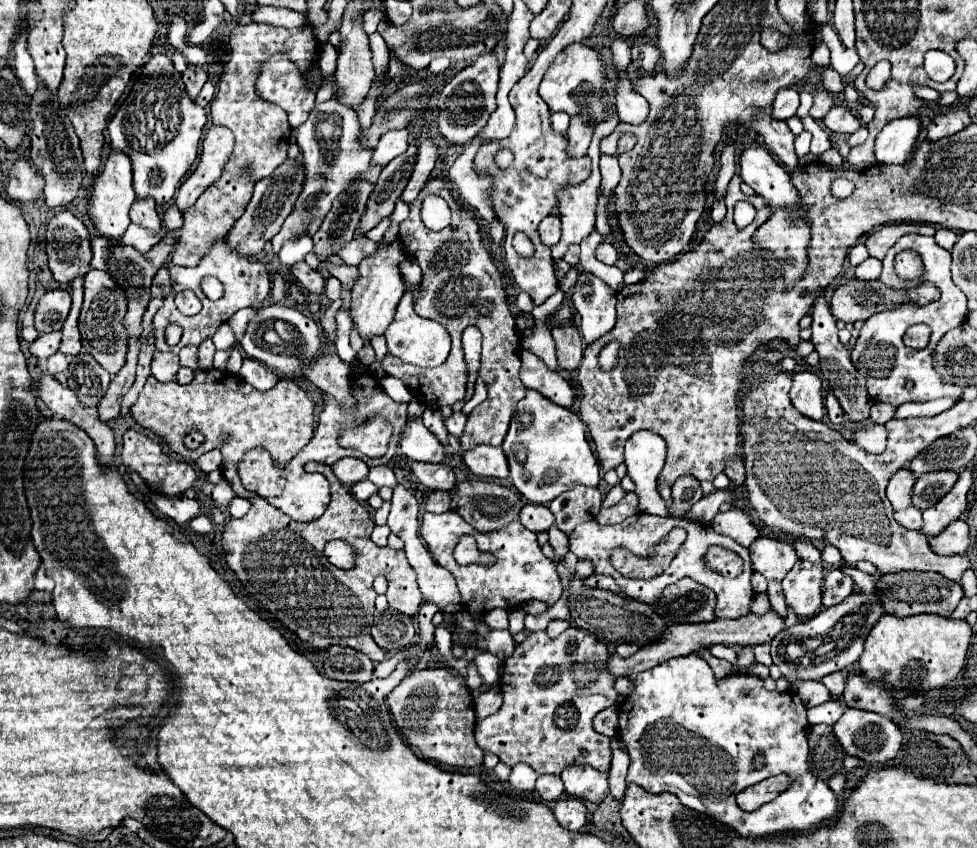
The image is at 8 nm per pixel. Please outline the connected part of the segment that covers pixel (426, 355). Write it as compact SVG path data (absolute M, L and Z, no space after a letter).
M406 291L402 295L402 299L396 307L396 313L394 313L394 321L386 329L384 337L388 341L388 351L394 357L400 357L402 361L418 365L418 367L438 367L446 361L446 357L450 353L450 335L448 335L448 331L440 323L422 319L414 313L414 297L412 297L410 291Z

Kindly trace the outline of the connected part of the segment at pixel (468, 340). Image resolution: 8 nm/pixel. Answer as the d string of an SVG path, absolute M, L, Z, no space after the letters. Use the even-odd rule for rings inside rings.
M468 327L462 335L462 346L464 358L468 369L468 383L466 394L462 401L458 401L452 406L454 411L459 411L464 404L474 395L476 380L478 379L478 369L480 369L482 334L476 327Z

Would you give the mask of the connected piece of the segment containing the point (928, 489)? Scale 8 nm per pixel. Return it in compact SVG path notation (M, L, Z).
M934 471L934 473L924 473L916 479L916 485L912 489L912 505L918 509L928 509L952 489L952 481L958 479L958 473L954 471Z

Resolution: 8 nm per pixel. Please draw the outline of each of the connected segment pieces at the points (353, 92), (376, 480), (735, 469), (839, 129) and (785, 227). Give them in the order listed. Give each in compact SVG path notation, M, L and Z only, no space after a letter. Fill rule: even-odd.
M350 5L350 7L346 11L346 15L342 17L342 25L340 25L342 43L340 43L340 53L338 53L338 67L334 73L336 83L342 89L342 95L338 97L338 101L346 107L360 105L368 95L368 89L372 85L372 77L376 77L374 65L372 65L372 53L368 47L368 35L362 29L362 13L368 11L370 7L368 5ZM350 7L352 7L352 11L350 11Z
M372 467L368 473L368 479L378 487L382 487L382 485L394 487L396 485L396 477L394 477L394 471L390 467Z
M734 455L732 459L728 459L724 473L732 481L732 485L742 485L744 483L744 461L742 461L742 457Z
M832 107L824 119L822 119L824 127L830 129L832 133L854 133L860 127L860 121L846 109L846 107Z
M752 143L750 147L746 147L740 155L740 177L746 185L750 185L758 195L762 195L772 207L774 207L774 215L770 217L770 221L766 221L754 237L754 245L768 249L784 267L784 279L786 285L794 285L806 271L806 245L808 245L808 233L810 233L810 225L802 219L794 219L794 211L800 209L800 195L798 191L792 187L788 173L784 171L782 165L778 165L772 155L758 143Z

